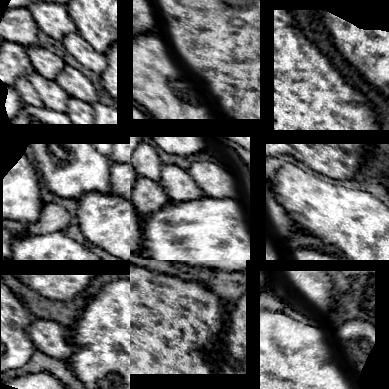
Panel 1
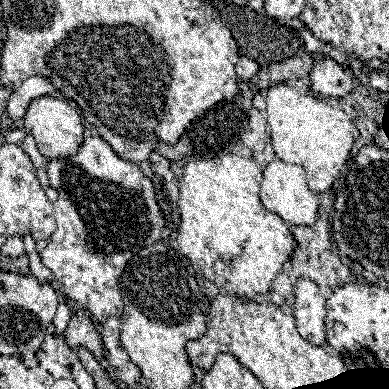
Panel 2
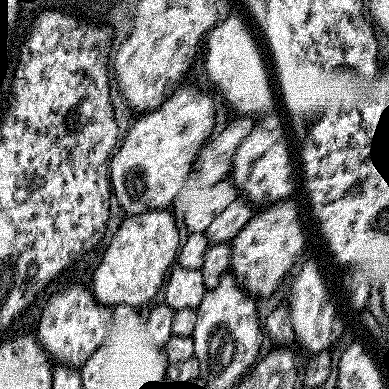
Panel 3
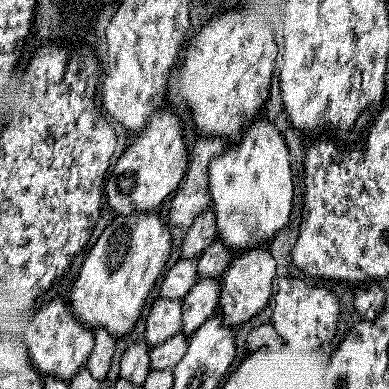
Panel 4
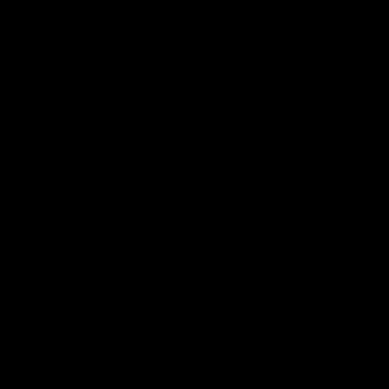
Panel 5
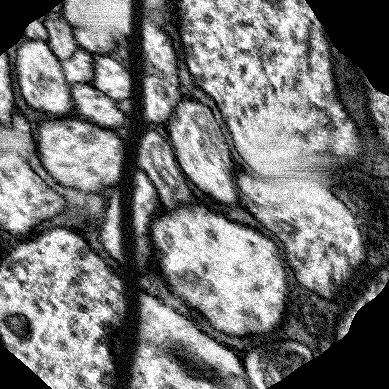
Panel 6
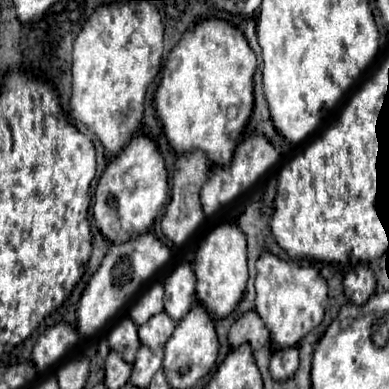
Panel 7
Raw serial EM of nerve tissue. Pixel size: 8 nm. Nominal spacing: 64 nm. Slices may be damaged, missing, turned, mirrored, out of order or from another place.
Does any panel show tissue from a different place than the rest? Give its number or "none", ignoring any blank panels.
2

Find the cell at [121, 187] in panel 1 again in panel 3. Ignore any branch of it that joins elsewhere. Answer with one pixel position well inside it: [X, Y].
[218, 255]

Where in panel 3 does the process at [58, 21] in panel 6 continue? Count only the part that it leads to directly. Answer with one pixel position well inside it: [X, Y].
[180, 349]

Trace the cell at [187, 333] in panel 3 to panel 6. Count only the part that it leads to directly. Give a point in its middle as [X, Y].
[77, 68]

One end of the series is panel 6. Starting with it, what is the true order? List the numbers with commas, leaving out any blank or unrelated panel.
6, 7, 4, 1, 3

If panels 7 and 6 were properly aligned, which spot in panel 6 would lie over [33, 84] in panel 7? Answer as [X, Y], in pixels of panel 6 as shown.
[347, 164]

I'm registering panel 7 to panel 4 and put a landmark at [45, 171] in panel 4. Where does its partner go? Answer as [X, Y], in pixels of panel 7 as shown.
[31, 196]

